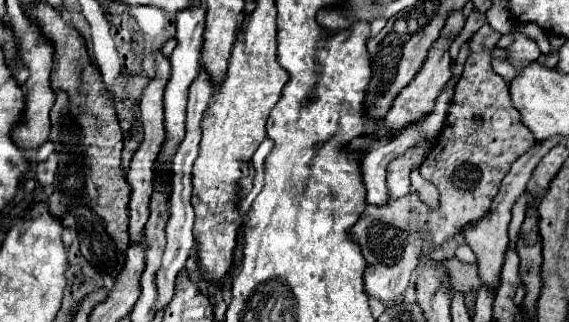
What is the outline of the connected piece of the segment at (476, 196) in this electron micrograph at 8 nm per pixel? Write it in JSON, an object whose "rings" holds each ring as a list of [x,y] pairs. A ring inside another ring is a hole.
{"rings":[[[481,26],[471,38],[471,56],[467,58],[465,72],[455,86],[445,122],[447,126],[419,168],[421,176],[439,188],[443,208],[431,210],[413,192],[385,206],[367,204],[359,224],[353,226],[351,236],[361,244],[367,260],[365,290],[379,302],[395,302],[405,294],[413,270],[419,264],[421,236],[431,232],[437,246],[441,246],[447,238],[459,234],[465,224],[483,218],[499,192],[501,180],[511,170],[511,164],[535,146],[531,130],[523,126],[521,116],[509,98],[509,86],[491,68],[491,46],[495,46],[499,38],[501,34],[491,26]],[[475,118],[481,118],[483,124],[475,126]]]}

